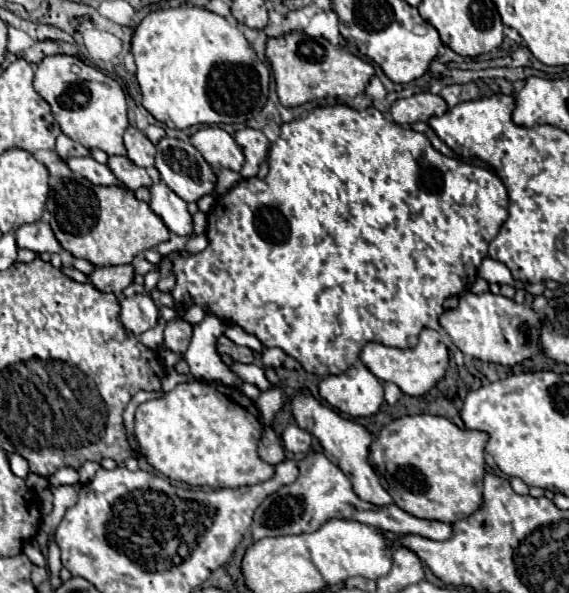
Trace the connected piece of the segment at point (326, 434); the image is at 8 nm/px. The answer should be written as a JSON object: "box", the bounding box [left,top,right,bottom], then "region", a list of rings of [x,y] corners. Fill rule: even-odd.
{"box":[291,392,393,506],"region":[[[303,392],[301,396],[295,396],[291,400],[291,408],[293,408],[297,424],[303,426],[303,430],[307,430],[309,434],[317,436],[321,446],[325,448],[325,452],[331,454],[337,460],[339,468],[353,482],[353,490],[361,500],[367,500],[373,506],[391,506],[393,504],[393,498],[383,490],[373,466],[367,462],[367,450],[369,450],[369,444],[371,444],[371,434],[363,426],[341,418],[335,410],[331,410],[327,406],[321,406],[309,392]]]}

